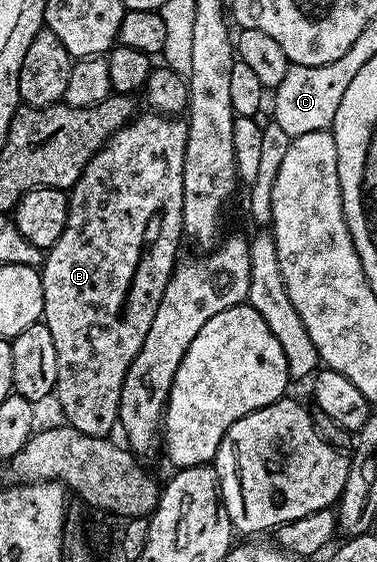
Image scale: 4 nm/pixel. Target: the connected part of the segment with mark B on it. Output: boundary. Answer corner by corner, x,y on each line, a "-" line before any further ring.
145,111
128,121
90,158
68,195
68,217
61,237
43,257
40,281
44,315
42,322
54,338
58,354
58,378
54,400
64,411
66,424
84,435
109,435
120,418
120,395
126,370
134,362
142,341
154,322
154,310
162,302
166,282
172,277
184,236
182,222
183,162
188,125
183,119

